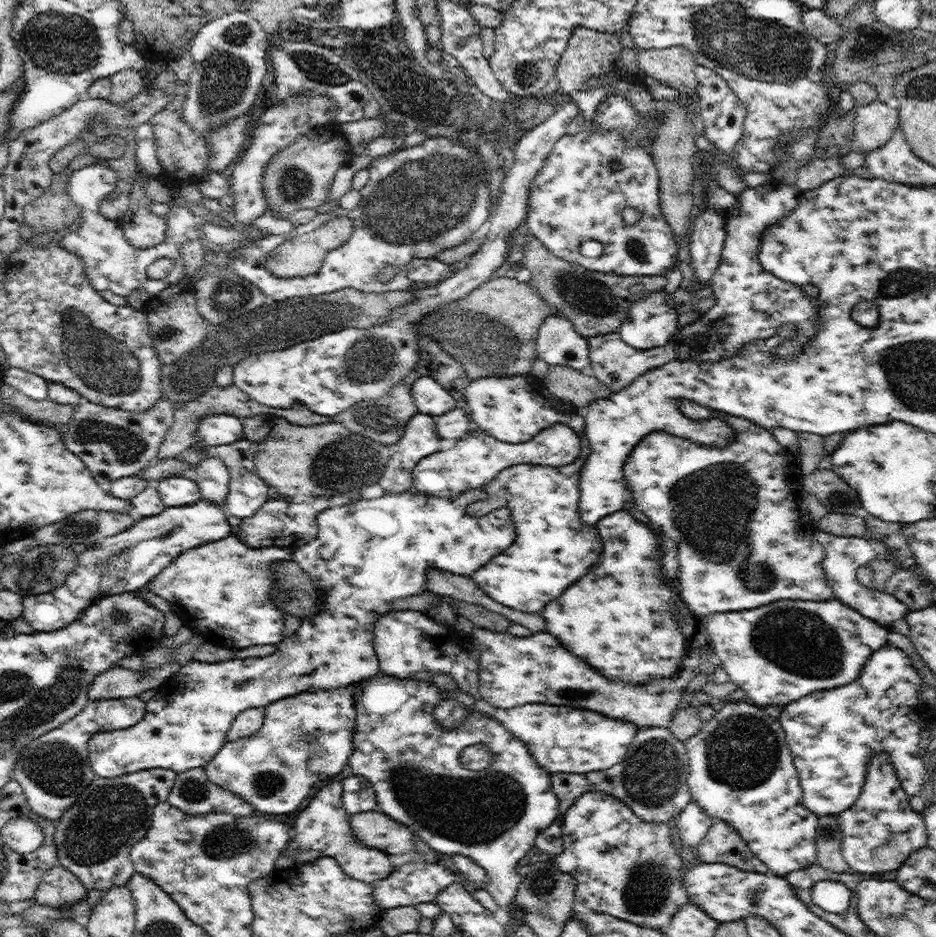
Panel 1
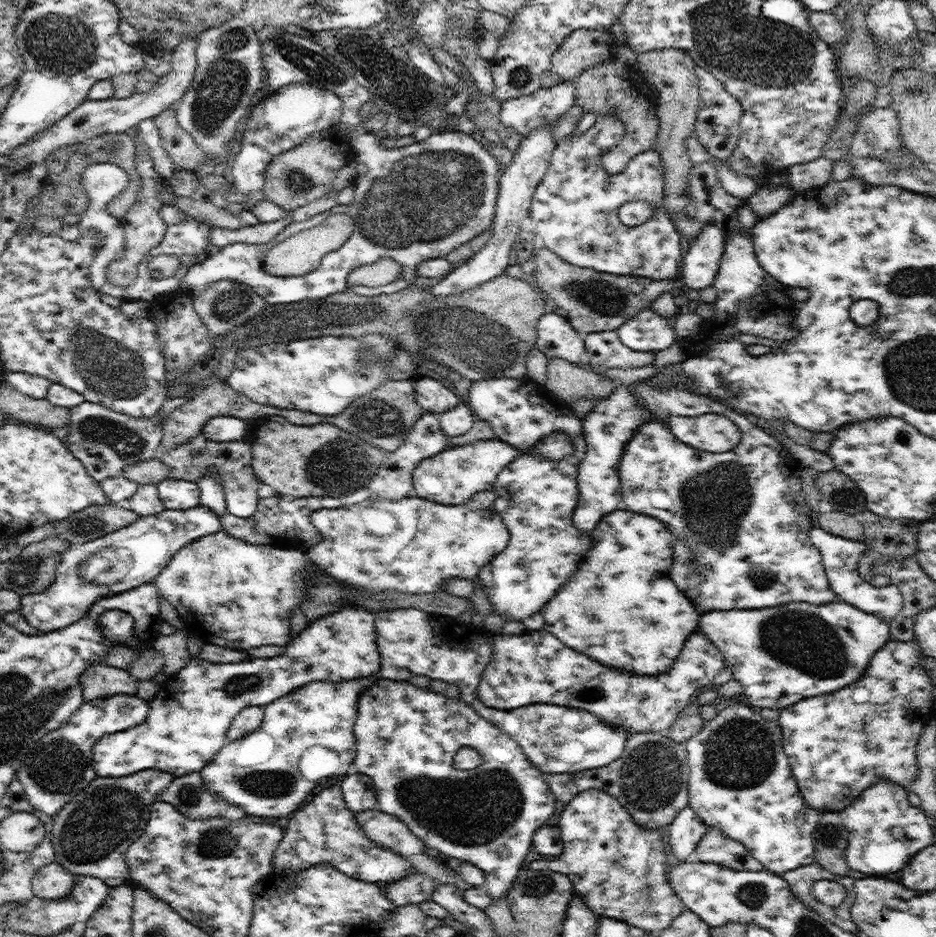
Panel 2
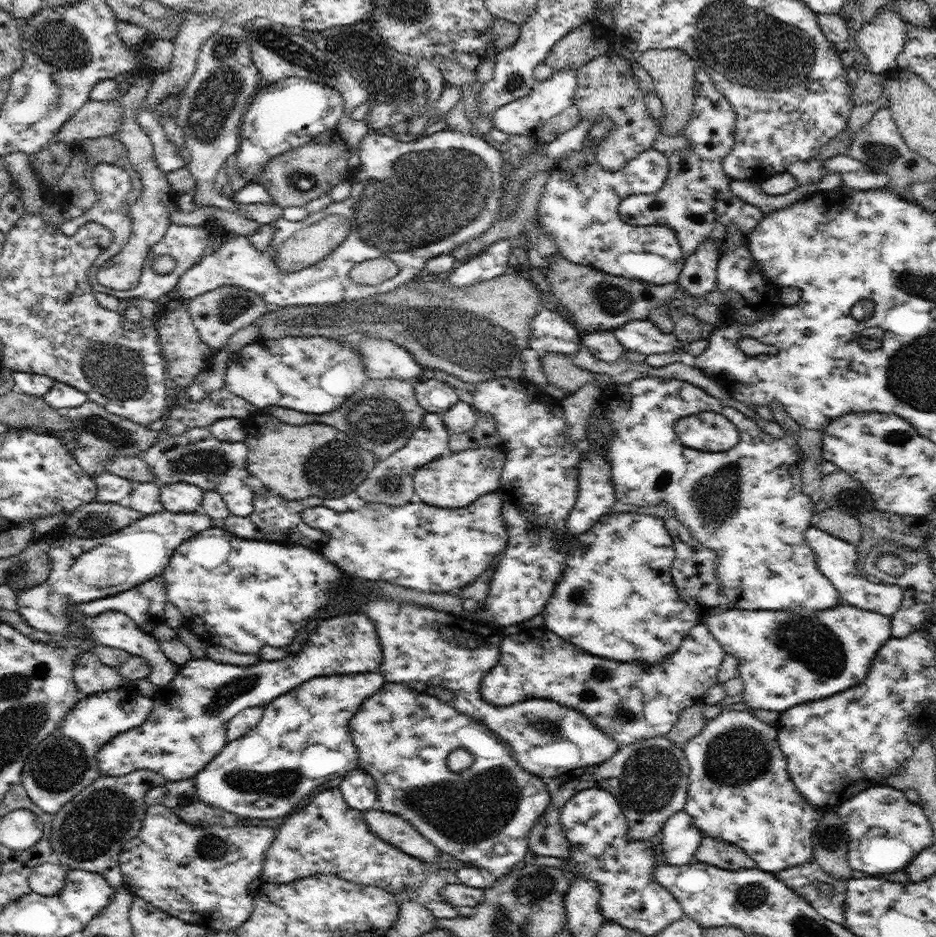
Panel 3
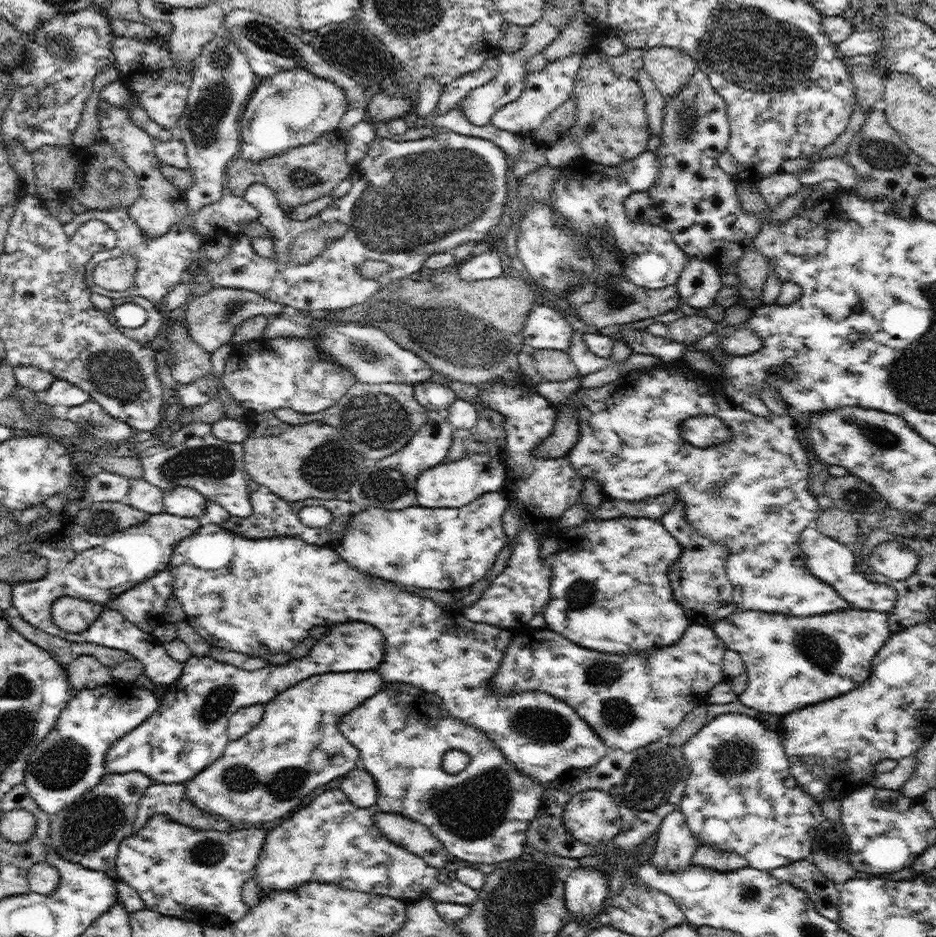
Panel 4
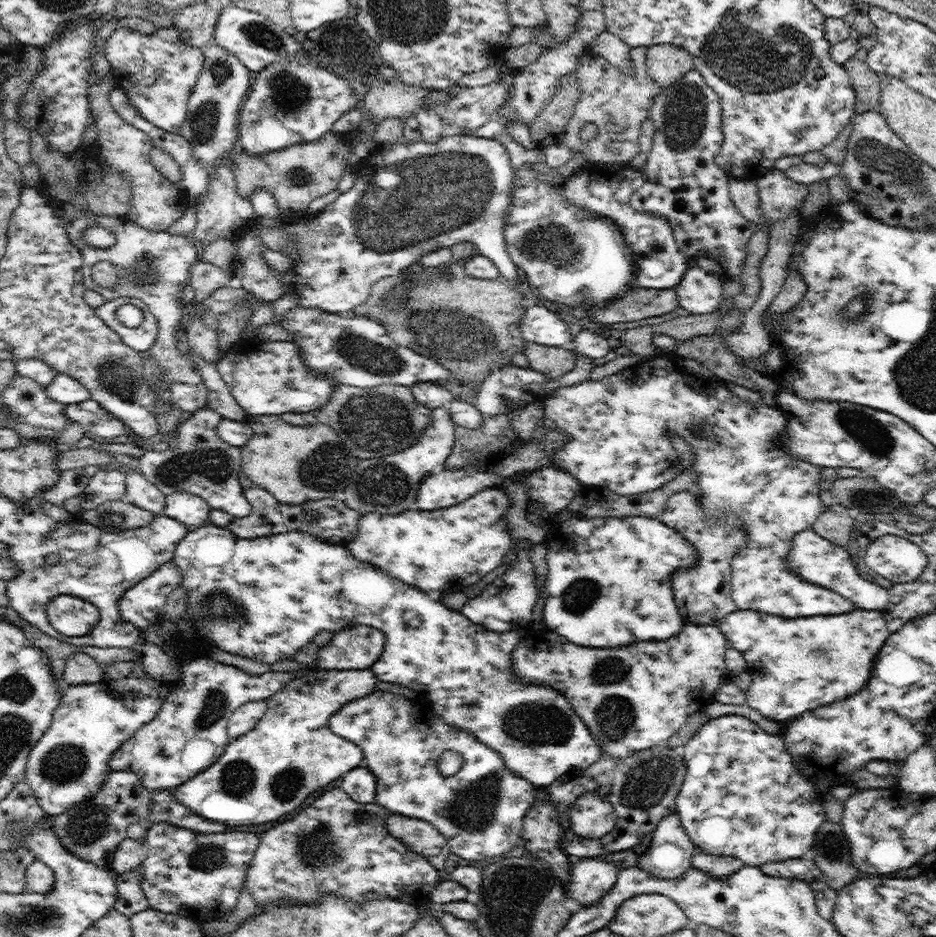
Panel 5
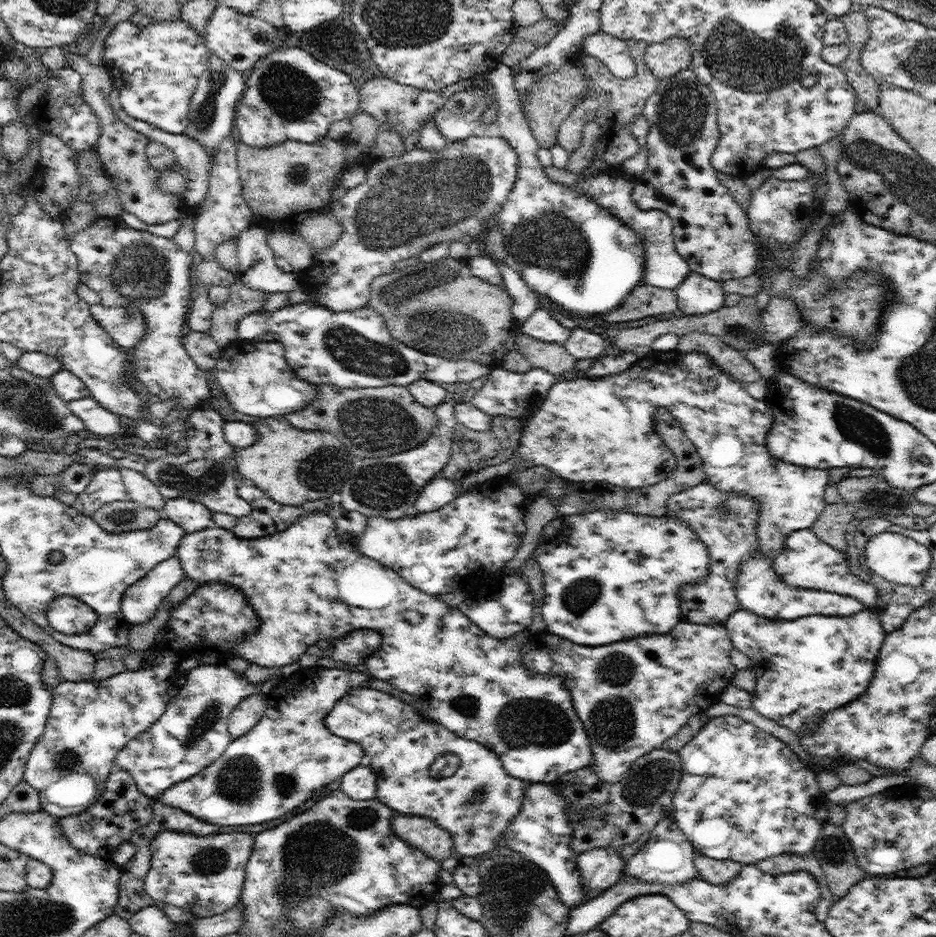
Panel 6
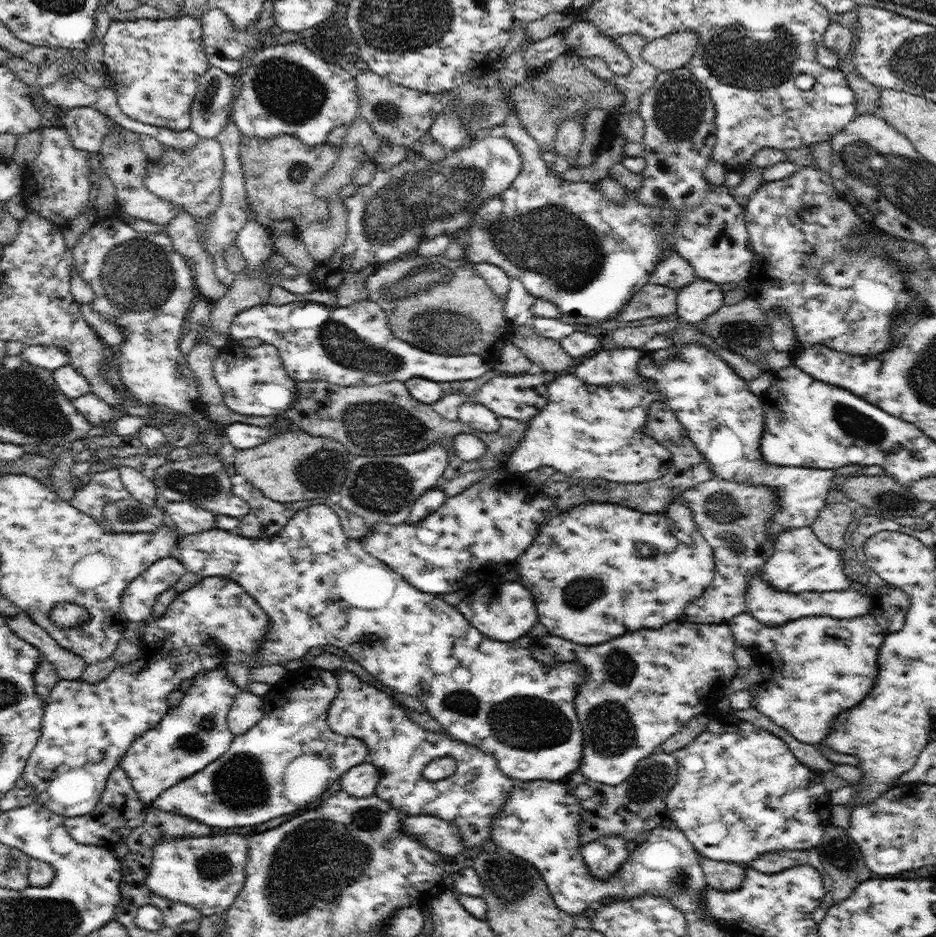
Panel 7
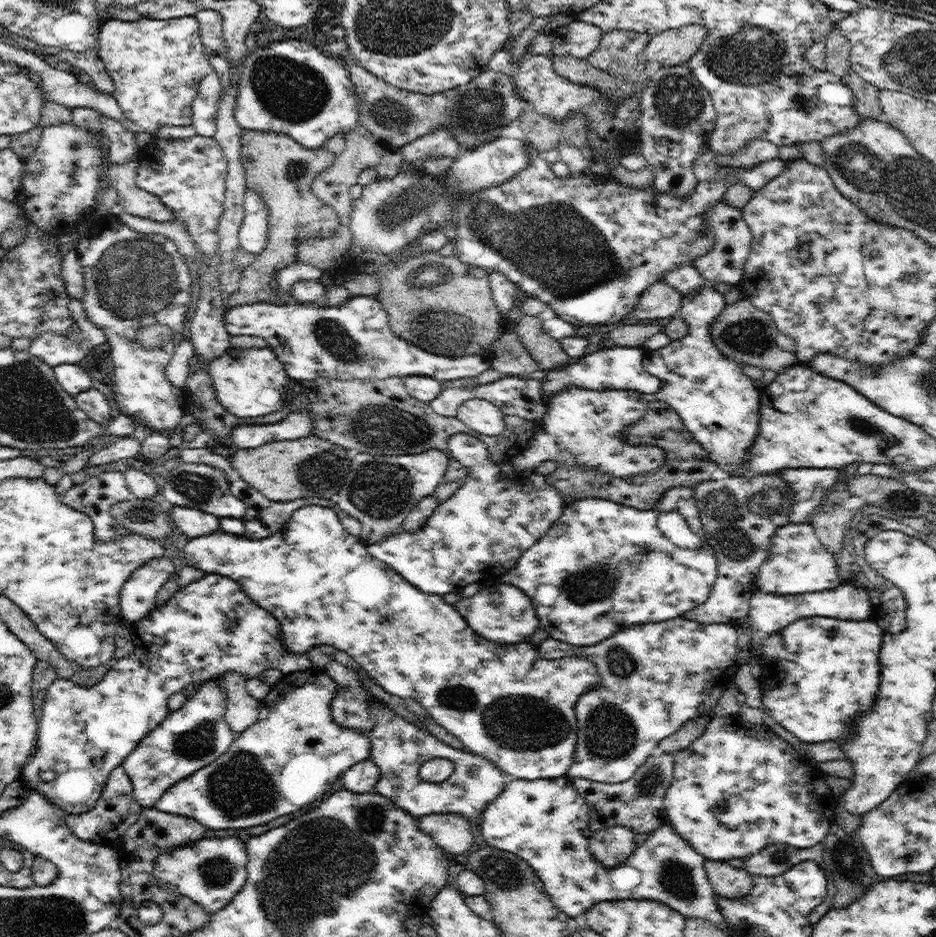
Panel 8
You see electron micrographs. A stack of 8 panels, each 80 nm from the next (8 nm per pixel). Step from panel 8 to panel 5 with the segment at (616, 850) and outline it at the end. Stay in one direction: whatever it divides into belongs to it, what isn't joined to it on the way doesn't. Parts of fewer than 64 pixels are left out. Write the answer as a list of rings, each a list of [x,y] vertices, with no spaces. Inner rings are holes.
[[[583,857],[582,861],[571,864],[567,884],[567,896],[580,906],[596,904],[614,886],[618,867],[602,857]]]

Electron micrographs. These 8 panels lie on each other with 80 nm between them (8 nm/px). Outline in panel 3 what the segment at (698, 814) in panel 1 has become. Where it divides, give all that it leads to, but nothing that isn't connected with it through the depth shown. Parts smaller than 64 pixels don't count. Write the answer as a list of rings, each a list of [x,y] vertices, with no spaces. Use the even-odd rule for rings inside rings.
[[[684,809],[668,818],[661,831],[664,835],[662,844],[666,865],[682,866],[693,862],[704,836]]]

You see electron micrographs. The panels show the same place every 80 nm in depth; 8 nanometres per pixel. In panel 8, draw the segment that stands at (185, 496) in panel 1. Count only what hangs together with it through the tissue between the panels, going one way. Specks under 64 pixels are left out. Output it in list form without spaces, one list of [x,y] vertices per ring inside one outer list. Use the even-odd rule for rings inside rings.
[[[173,506],[170,518],[180,539],[191,539],[216,532],[220,526],[219,516],[197,508]]]

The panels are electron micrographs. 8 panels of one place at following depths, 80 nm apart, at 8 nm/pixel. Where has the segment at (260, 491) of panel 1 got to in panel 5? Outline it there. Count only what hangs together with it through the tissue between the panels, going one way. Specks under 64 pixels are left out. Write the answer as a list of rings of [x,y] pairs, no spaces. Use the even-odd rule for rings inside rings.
[[[207,406],[185,415],[171,438],[172,447],[164,451],[147,450],[139,458],[138,471],[157,486],[165,496],[175,492],[191,492],[203,498],[210,508],[229,512],[234,518],[251,513],[251,504],[245,497],[245,483],[240,468],[241,447],[228,444],[217,433],[222,420],[218,412]]]

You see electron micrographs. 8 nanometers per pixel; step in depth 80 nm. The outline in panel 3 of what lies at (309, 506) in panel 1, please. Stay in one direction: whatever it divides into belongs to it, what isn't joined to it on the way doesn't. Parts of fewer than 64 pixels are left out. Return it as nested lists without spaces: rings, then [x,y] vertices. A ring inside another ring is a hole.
[[[275,493],[265,496],[255,495],[253,511],[247,517],[237,517],[232,514],[225,520],[224,530],[246,540],[264,540],[282,544],[301,544],[310,549],[320,549],[330,540],[330,535],[319,528],[308,526],[302,520],[304,506],[300,502],[292,502]]]

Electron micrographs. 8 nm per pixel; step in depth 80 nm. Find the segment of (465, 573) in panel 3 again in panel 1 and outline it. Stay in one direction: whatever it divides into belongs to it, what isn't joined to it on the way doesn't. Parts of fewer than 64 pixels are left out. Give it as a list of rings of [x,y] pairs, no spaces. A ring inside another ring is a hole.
[[[483,488],[470,489],[464,494],[457,496],[455,499],[438,498],[430,495],[426,496],[425,494],[412,490],[403,493],[390,493],[378,499],[352,500],[348,505],[333,508],[330,507],[319,512],[317,514],[317,525],[319,526],[319,531],[316,538],[308,542],[308,544],[303,544],[301,548],[294,551],[292,561],[295,564],[298,564],[302,571],[308,572],[308,576],[312,577],[312,581],[314,581],[314,585],[318,587],[318,591],[323,594],[322,608],[320,608],[320,611],[322,612],[318,612],[318,614],[314,614],[314,616],[304,617],[302,622],[300,622],[300,627],[296,629],[296,632],[292,636],[289,636],[288,640],[284,638],[280,643],[275,644],[276,652],[273,652],[268,656],[262,658],[234,658],[217,662],[216,664],[193,659],[192,661],[187,662],[184,666],[181,666],[178,672],[175,672],[170,678],[164,680],[164,683],[156,689],[156,695],[149,701],[145,702],[146,714],[138,724],[117,731],[97,732],[90,737],[87,751],[89,754],[91,769],[98,777],[114,778],[121,774],[138,772],[139,770],[156,767],[174,770],[177,774],[186,772],[189,769],[205,767],[228,741],[227,732],[239,712],[245,711],[247,708],[267,707],[269,704],[272,704],[277,700],[288,696],[296,696],[302,692],[312,691],[312,689],[337,690],[338,688],[344,688],[353,683],[365,683],[370,677],[375,677],[380,674],[381,668],[379,667],[379,660],[375,653],[375,647],[378,641],[373,640],[378,640],[378,625],[383,617],[388,617],[390,615],[388,608],[391,606],[393,600],[410,597],[411,595],[428,591],[428,570],[448,571],[452,572],[452,574],[458,574],[464,577],[473,577],[476,571],[484,567],[484,564],[493,560],[498,554],[508,550],[510,545],[515,541],[515,538],[517,537],[517,528],[515,527],[515,522],[511,518],[511,512],[508,511],[506,507],[497,508],[496,511],[489,512],[480,517],[469,515],[469,504],[475,503],[480,499],[485,499],[486,495],[487,494],[484,492]]]

